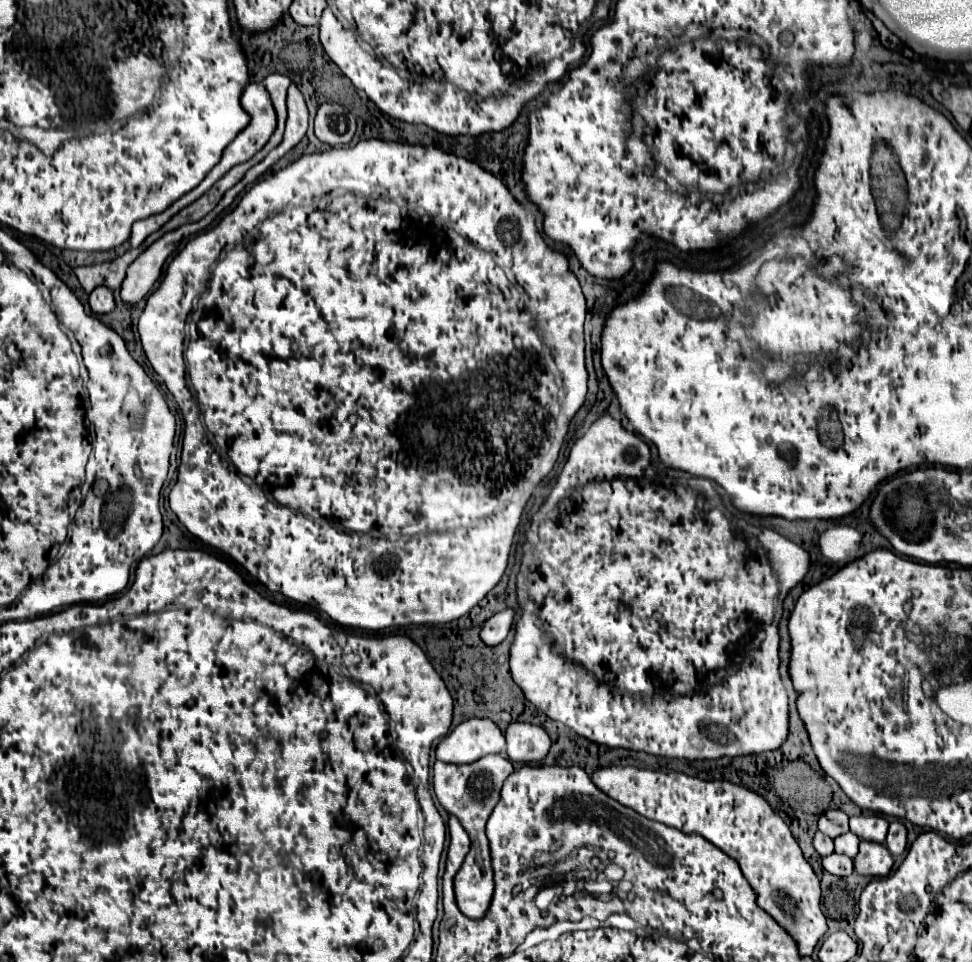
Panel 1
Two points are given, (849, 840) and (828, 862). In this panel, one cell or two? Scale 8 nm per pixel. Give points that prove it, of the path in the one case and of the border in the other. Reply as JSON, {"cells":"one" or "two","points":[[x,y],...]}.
{"cells":"two","points":[[835,851],[838,854],[845,854],[846,856],[849,856],[853,859]]}

